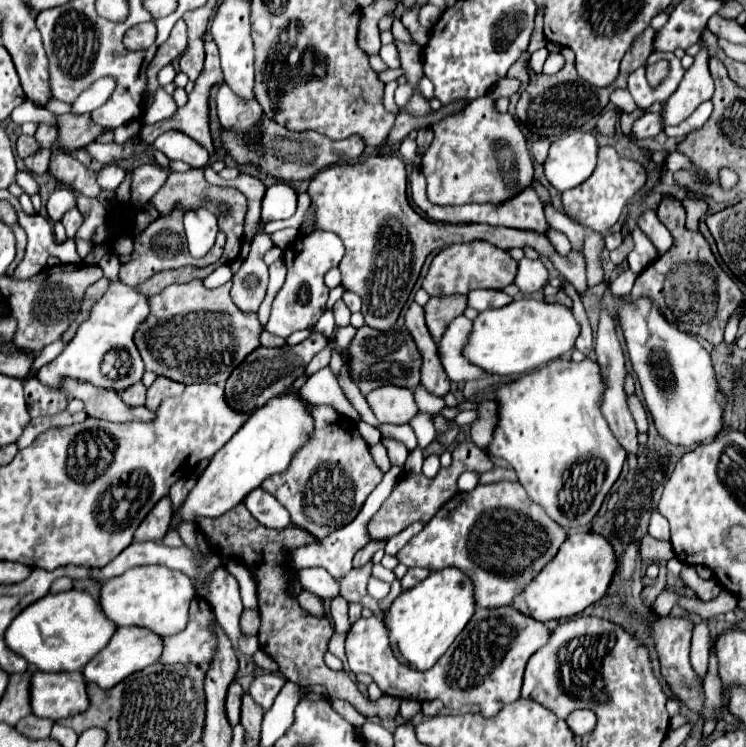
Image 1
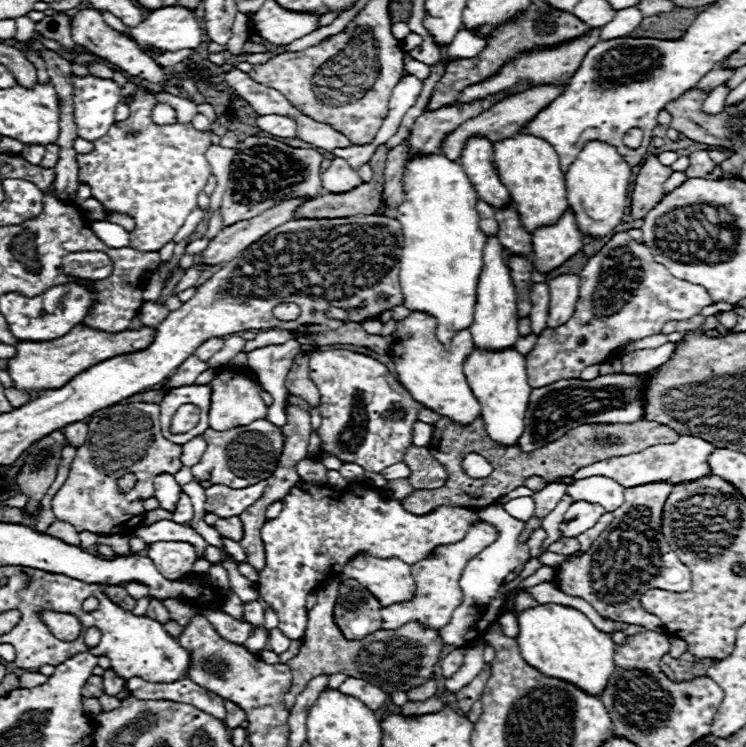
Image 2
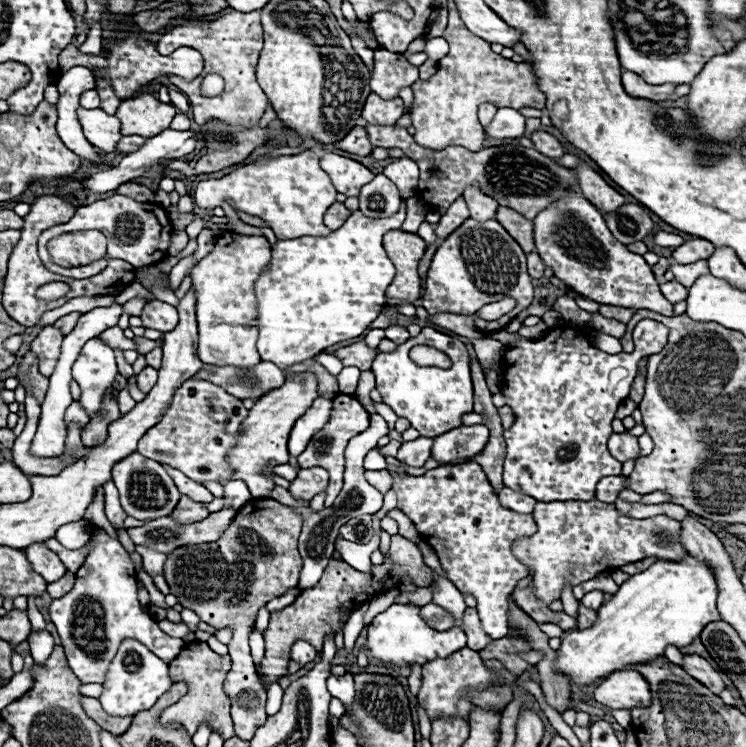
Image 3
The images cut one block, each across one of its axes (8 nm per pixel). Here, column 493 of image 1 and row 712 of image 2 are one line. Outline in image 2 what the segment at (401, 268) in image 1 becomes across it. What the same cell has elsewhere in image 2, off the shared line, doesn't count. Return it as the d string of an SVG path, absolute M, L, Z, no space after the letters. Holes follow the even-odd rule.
M226 702L226 718L224 718L224 724L228 728L238 728L244 720L246 720L244 710L240 706L236 706L234 702Z

